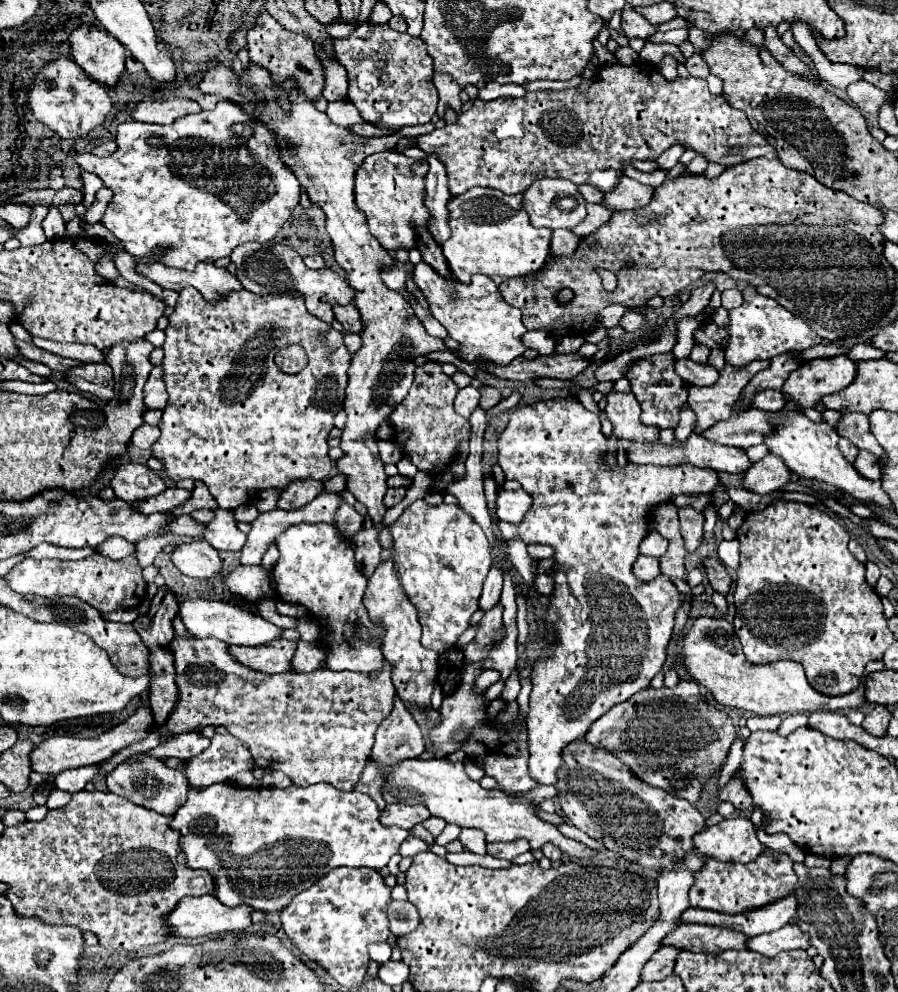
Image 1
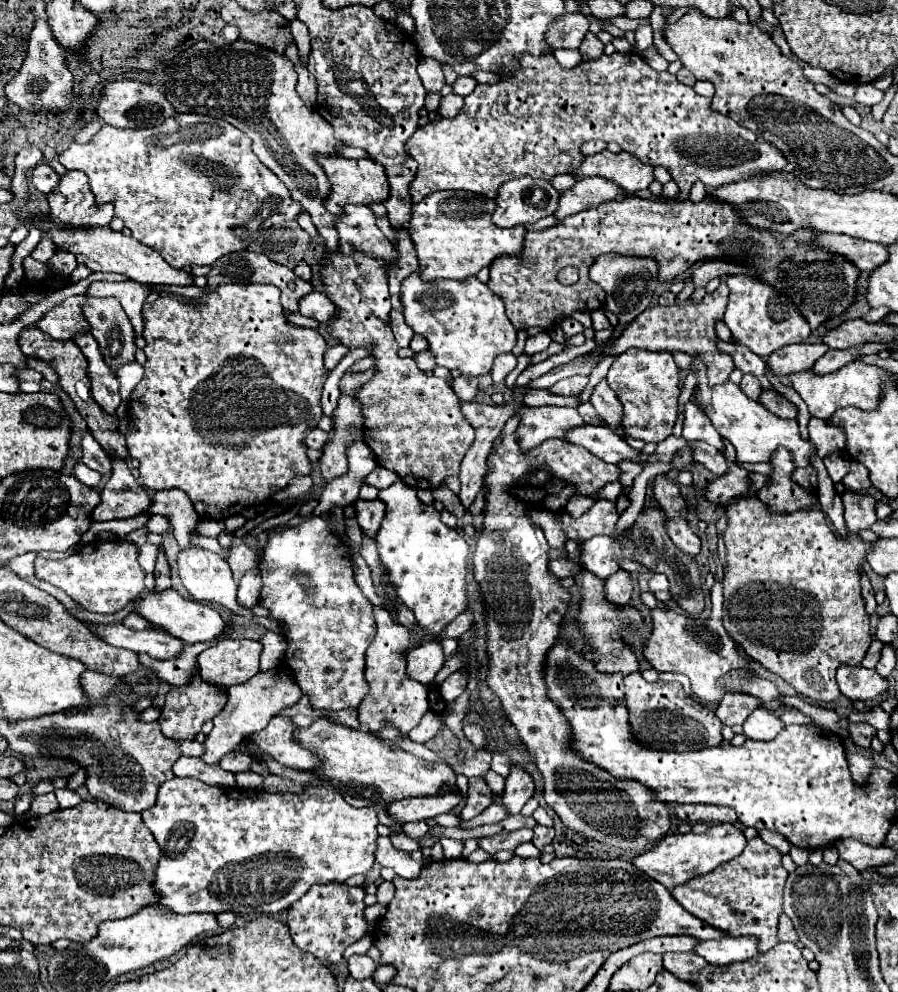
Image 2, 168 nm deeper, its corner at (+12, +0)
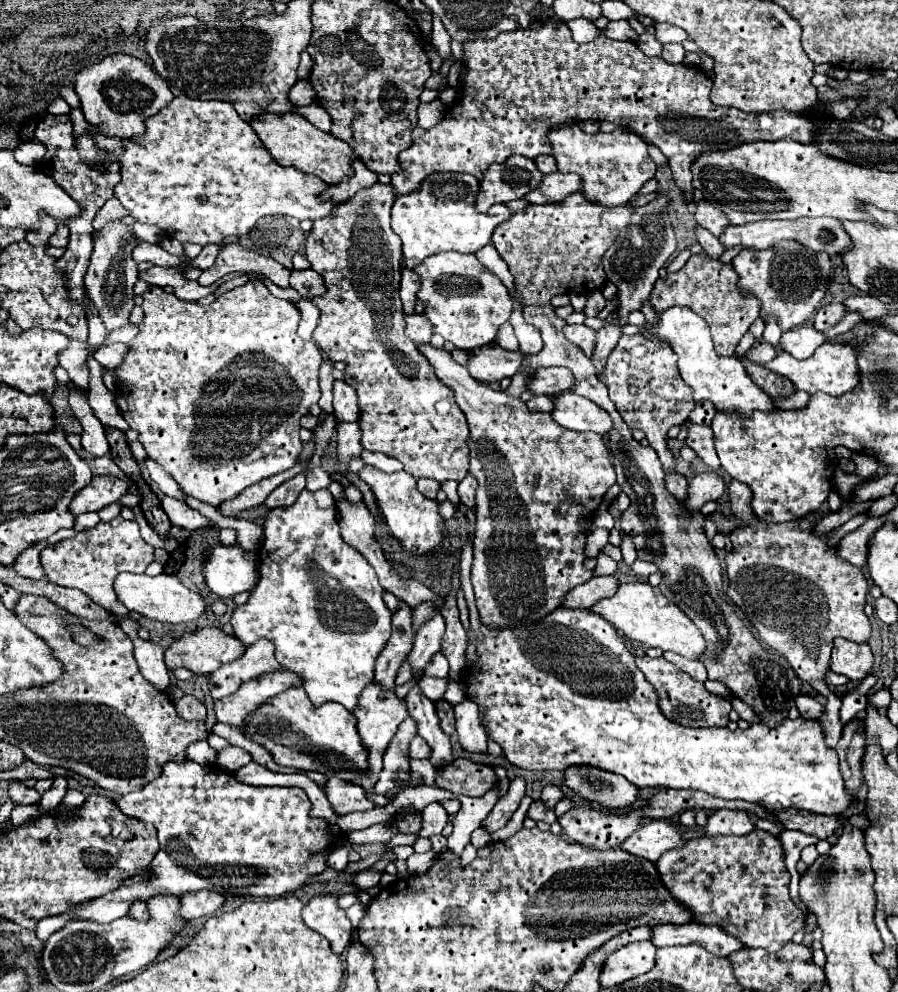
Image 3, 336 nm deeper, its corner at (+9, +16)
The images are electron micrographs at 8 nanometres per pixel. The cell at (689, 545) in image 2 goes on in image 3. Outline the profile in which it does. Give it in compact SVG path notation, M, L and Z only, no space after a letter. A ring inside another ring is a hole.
M667 474L665 476L665 482L667 482L667 490L679 502L685 502L685 498L687 498L687 480L681 474Z

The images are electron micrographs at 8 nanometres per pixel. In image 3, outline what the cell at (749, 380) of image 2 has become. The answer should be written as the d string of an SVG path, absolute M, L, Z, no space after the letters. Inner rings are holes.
M755 340L755 344L751 346L751 350L745 354L745 358L753 364L767 364L769 360L775 358L775 348L771 344L767 344L765 340Z

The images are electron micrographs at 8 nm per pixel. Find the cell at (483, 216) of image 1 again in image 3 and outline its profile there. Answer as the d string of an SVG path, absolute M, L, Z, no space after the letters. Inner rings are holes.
M439 172L423 180L423 184L409 196L395 200L391 210L391 226L403 242L403 260L407 268L415 268L425 258L439 252L455 250L473 254L489 244L493 230L511 218L511 210L507 206L495 206L489 212L479 212L475 204L477 194L479 180L475 176Z

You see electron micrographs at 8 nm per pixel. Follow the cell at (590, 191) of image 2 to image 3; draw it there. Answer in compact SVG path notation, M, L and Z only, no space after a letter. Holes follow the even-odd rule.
M547 174L543 176L539 188L531 194L527 194L527 200L531 204L553 204L559 200L565 200L569 194L577 192L581 188L579 174Z

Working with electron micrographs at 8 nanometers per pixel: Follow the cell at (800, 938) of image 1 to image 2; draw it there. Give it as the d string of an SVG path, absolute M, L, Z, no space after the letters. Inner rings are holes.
M718 938L718 940L706 940L706 942L698 942L694 952L698 956L702 956L708 964L714 966L726 966L732 962L740 962L740 960L748 960L752 956L756 956L756 942L748 940L748 938Z

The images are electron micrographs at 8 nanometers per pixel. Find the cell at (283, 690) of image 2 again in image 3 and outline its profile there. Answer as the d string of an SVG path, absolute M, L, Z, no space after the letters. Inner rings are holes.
M285 668L265 672L257 678L243 682L239 690L231 696L217 700L215 716L219 722L225 722L229 726L243 726L245 720L251 718L263 706L263 702L293 686L303 688L303 678L295 676L295 672Z

